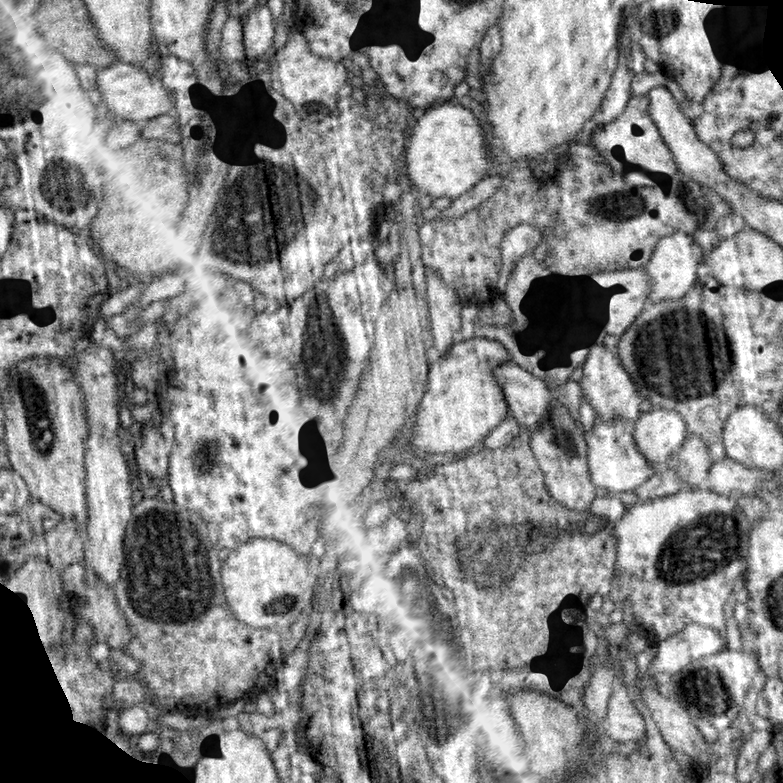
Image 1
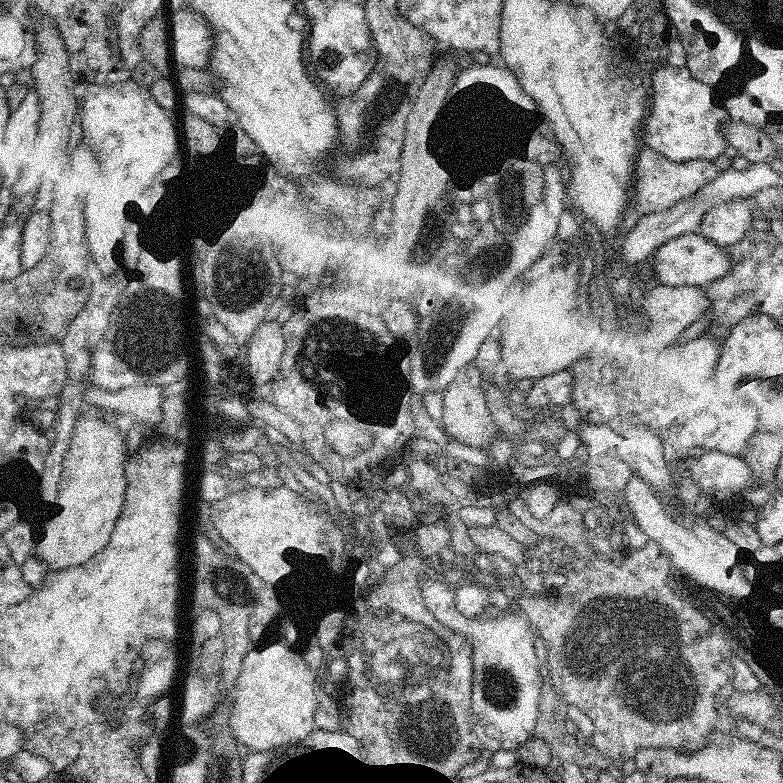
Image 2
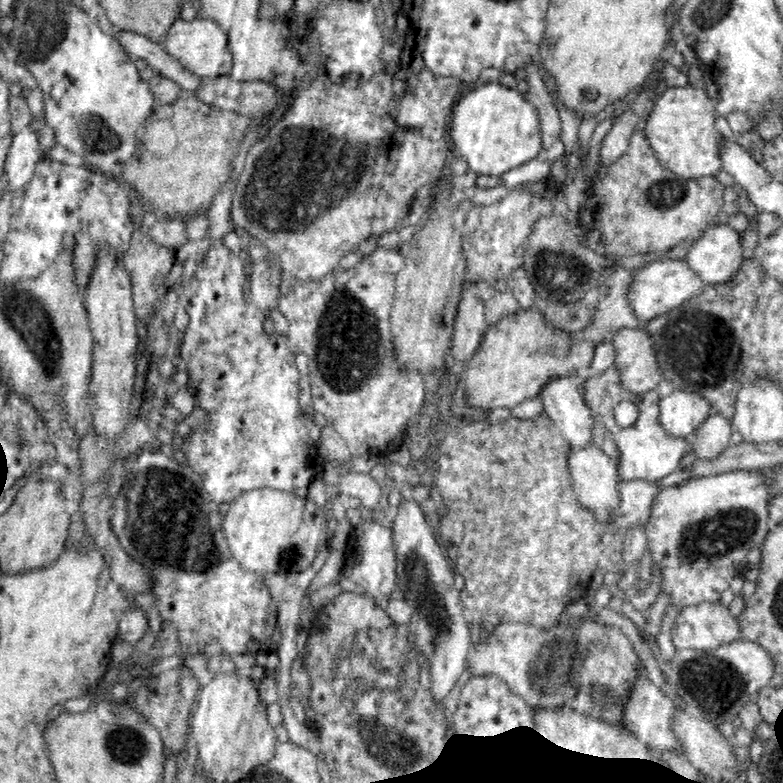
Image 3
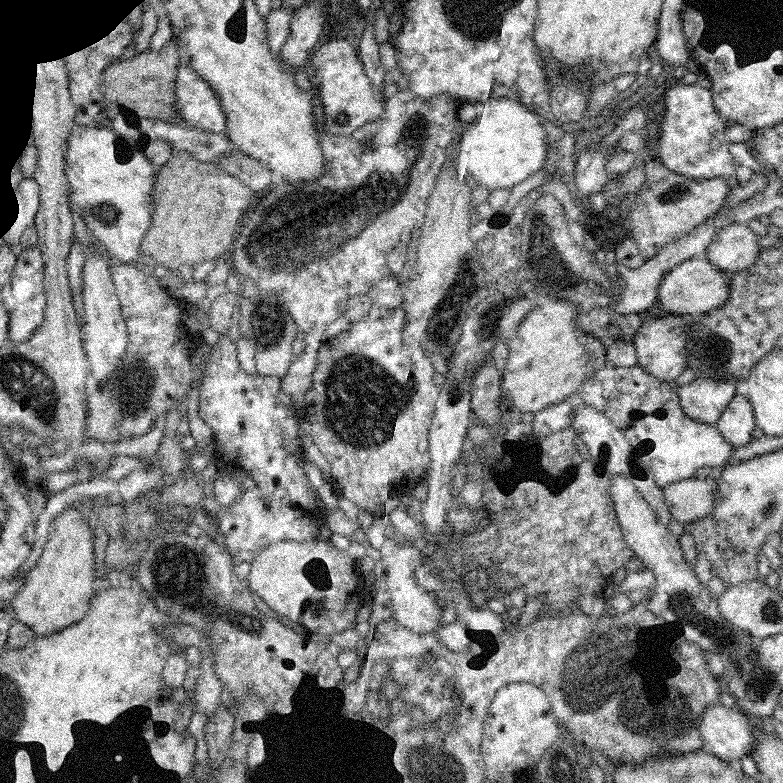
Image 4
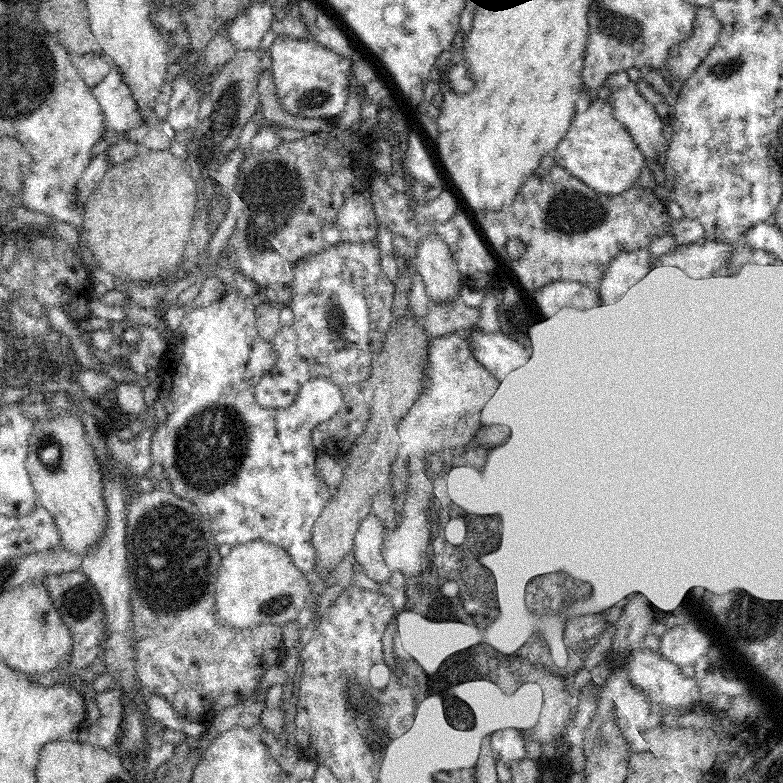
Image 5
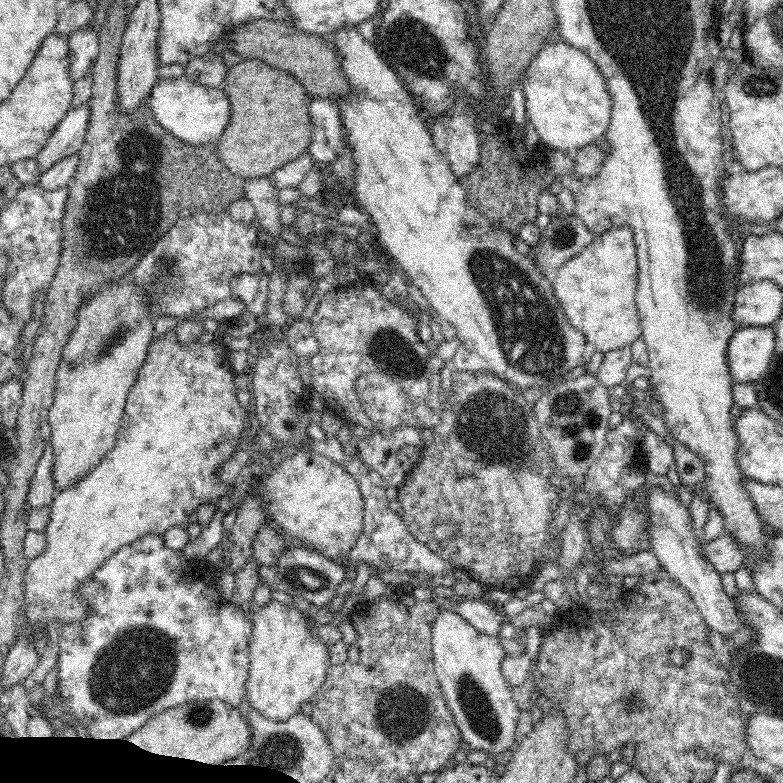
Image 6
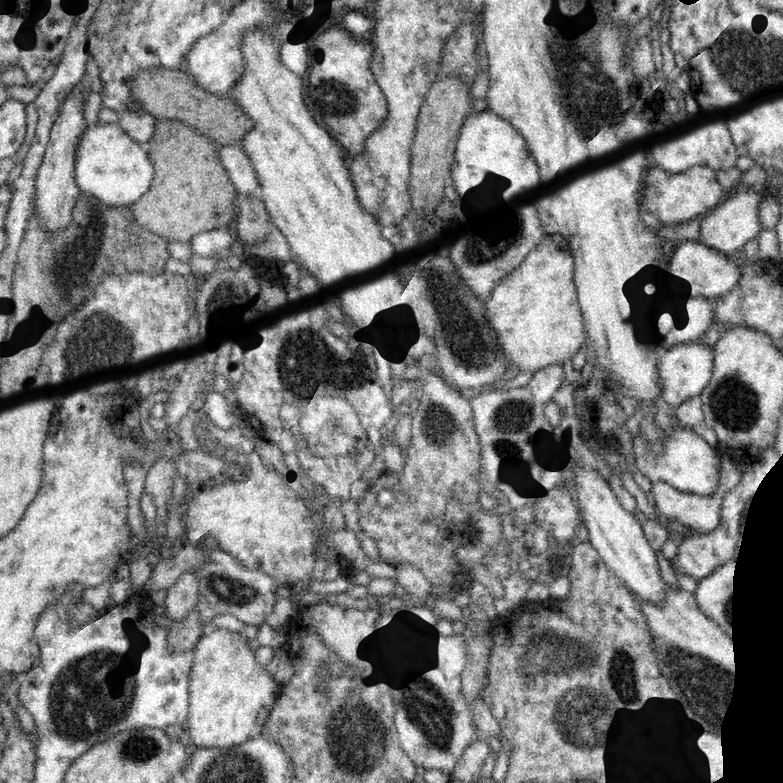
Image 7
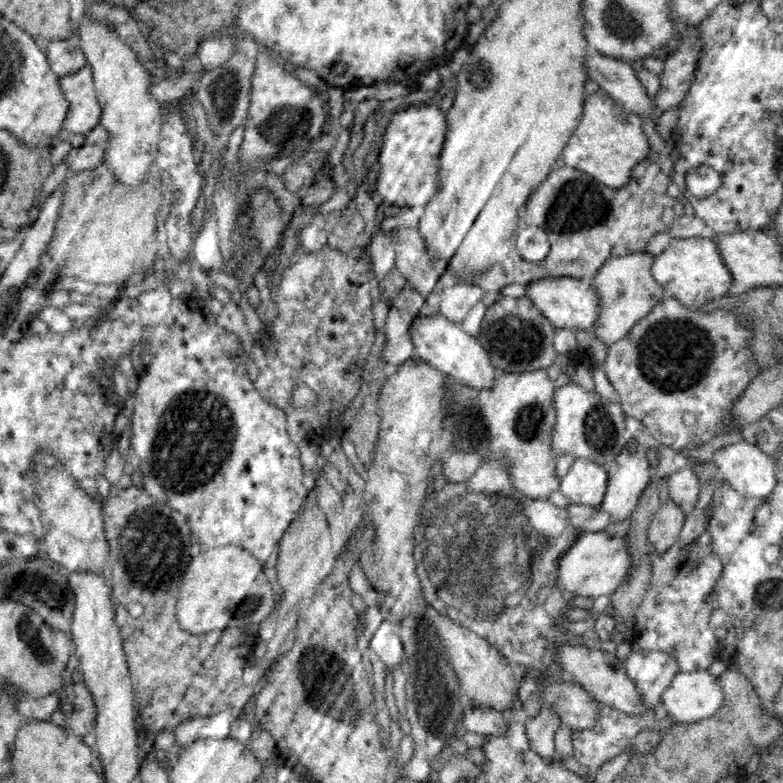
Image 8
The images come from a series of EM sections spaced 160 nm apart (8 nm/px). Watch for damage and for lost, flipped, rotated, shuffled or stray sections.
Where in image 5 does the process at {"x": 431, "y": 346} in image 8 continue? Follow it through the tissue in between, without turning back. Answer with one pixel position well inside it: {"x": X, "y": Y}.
{"x": 508, "y": 362}

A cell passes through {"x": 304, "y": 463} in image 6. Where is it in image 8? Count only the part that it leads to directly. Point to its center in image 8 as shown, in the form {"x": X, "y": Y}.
{"x": 226, "y": 587}

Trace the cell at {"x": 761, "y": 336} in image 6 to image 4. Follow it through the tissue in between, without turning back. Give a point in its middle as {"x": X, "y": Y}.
{"x": 704, "y": 399}

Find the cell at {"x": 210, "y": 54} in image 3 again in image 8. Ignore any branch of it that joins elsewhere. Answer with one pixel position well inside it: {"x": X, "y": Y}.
{"x": 84, "y": 114}

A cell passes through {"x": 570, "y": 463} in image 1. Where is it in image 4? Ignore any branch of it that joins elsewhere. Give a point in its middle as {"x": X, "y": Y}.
{"x": 682, "y": 602}

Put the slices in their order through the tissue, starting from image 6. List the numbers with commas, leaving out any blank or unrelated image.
6, 7, 2, 4, 3, 1, 5, 8

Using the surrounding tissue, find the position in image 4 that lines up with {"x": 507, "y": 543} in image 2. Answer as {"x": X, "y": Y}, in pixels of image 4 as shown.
{"x": 517, "y": 577}

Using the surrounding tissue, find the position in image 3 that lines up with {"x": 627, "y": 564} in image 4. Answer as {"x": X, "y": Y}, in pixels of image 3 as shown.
{"x": 605, "y": 559}

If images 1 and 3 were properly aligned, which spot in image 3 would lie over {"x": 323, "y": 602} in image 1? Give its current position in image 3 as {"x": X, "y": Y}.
{"x": 315, "y": 560}

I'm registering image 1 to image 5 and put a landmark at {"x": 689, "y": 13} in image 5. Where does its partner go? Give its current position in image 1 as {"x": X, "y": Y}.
{"x": 700, "y": 9}

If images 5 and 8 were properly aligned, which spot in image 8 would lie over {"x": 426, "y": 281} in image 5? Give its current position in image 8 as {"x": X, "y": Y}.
{"x": 419, "y": 298}

